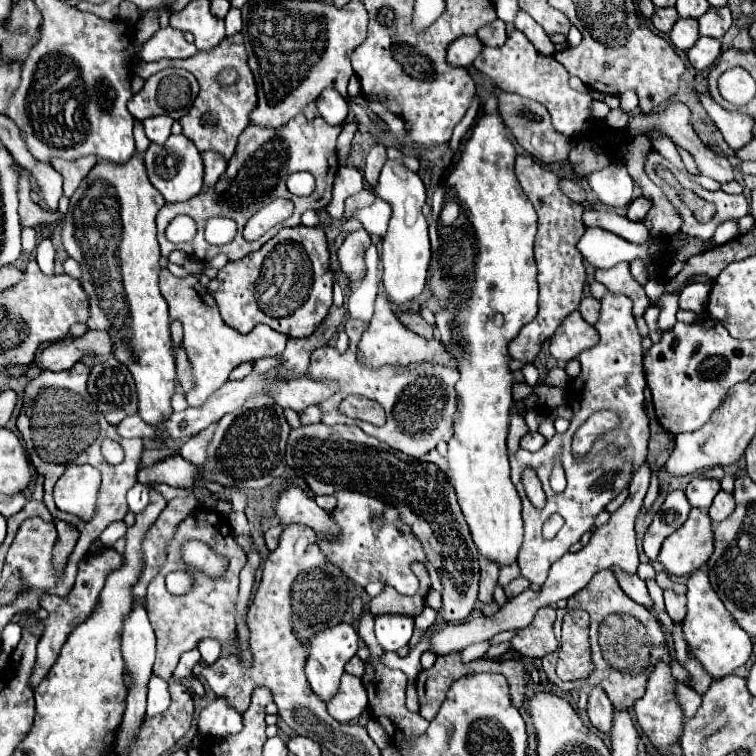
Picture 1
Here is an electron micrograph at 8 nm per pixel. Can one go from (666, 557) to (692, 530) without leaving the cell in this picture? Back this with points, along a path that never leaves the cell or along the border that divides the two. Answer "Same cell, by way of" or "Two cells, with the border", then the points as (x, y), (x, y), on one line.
Same cell, by way of (680, 544)

